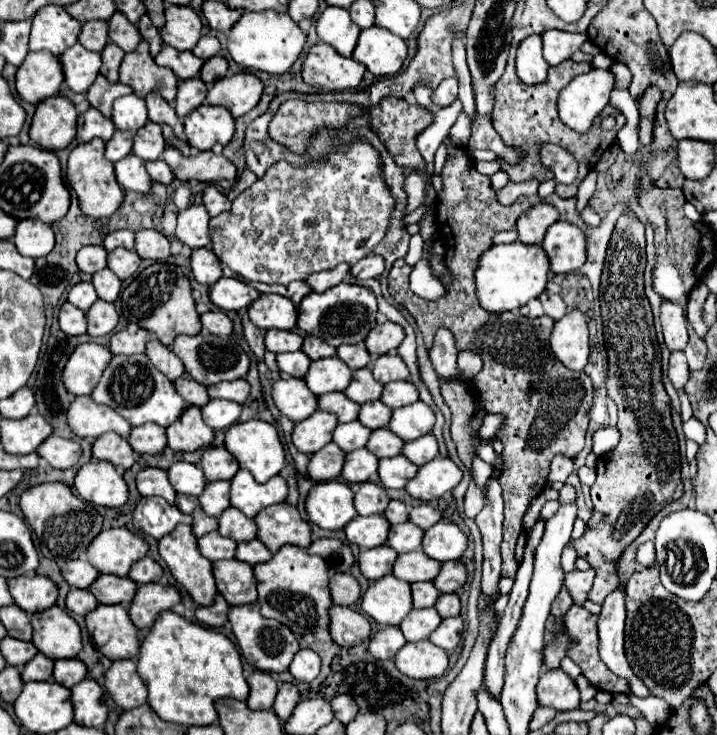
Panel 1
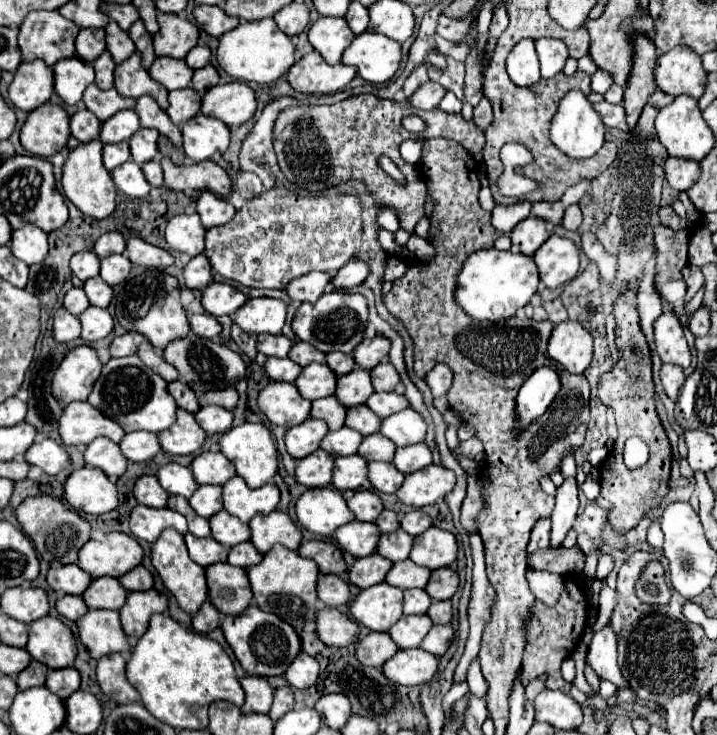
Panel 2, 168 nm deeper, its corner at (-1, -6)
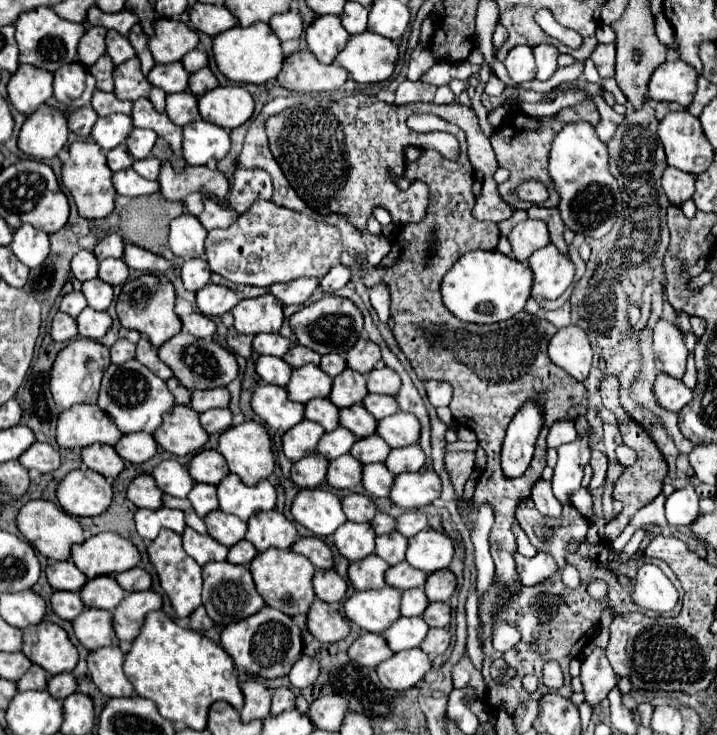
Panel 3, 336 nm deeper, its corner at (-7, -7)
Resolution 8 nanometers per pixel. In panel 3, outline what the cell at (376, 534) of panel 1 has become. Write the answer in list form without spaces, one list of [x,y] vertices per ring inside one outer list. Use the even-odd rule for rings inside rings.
[[[345,522],[341,528],[333,532],[333,546],[341,556],[345,556],[349,562],[361,560],[375,550],[375,538],[371,524],[357,524],[357,522]]]

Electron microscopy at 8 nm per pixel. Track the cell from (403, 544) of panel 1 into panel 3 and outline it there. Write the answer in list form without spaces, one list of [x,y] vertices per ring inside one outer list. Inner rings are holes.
[[[397,530],[377,536],[375,540],[375,554],[381,556],[391,566],[405,560],[405,550],[407,550],[407,538],[401,536]]]

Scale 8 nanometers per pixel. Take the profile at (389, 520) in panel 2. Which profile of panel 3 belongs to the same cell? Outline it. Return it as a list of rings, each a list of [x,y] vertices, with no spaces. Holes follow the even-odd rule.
[[[377,512],[375,518],[371,520],[371,526],[377,534],[387,534],[387,532],[393,532],[395,530],[395,518],[391,518],[389,514],[383,514],[383,512]]]

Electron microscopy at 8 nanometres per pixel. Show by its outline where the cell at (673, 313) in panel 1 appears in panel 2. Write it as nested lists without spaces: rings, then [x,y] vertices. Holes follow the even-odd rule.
[[[667,311],[655,321],[655,343],[663,363],[675,363],[681,367],[691,365],[691,351],[675,313]]]

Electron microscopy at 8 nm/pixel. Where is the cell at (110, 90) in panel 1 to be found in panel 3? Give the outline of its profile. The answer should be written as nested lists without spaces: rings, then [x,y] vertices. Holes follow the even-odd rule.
[[[95,90],[93,94],[93,110],[99,114],[99,116],[109,116],[113,112],[121,112],[121,114],[129,114],[133,104],[131,102],[121,102],[115,98],[115,94],[107,94],[107,92],[101,92],[101,90]]]

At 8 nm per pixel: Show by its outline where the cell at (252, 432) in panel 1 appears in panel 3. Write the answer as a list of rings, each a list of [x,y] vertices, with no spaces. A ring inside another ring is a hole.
[[[255,420],[227,428],[219,436],[219,452],[227,460],[229,472],[237,474],[247,486],[273,474],[275,456],[271,452],[269,434]]]

